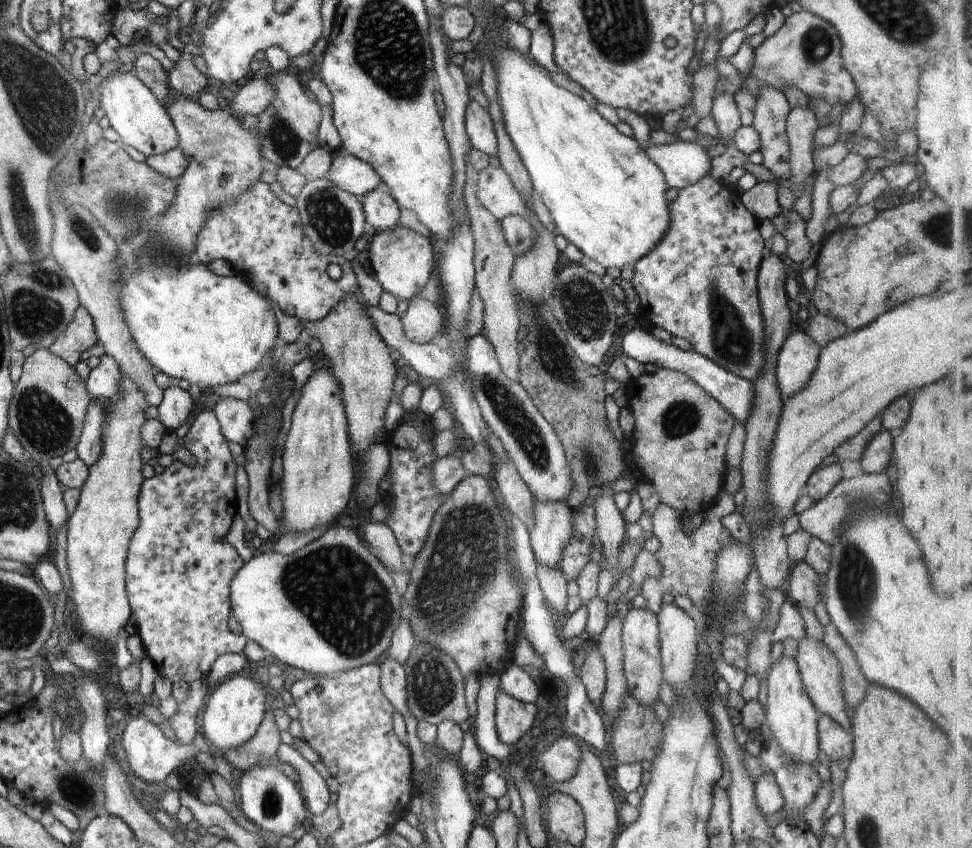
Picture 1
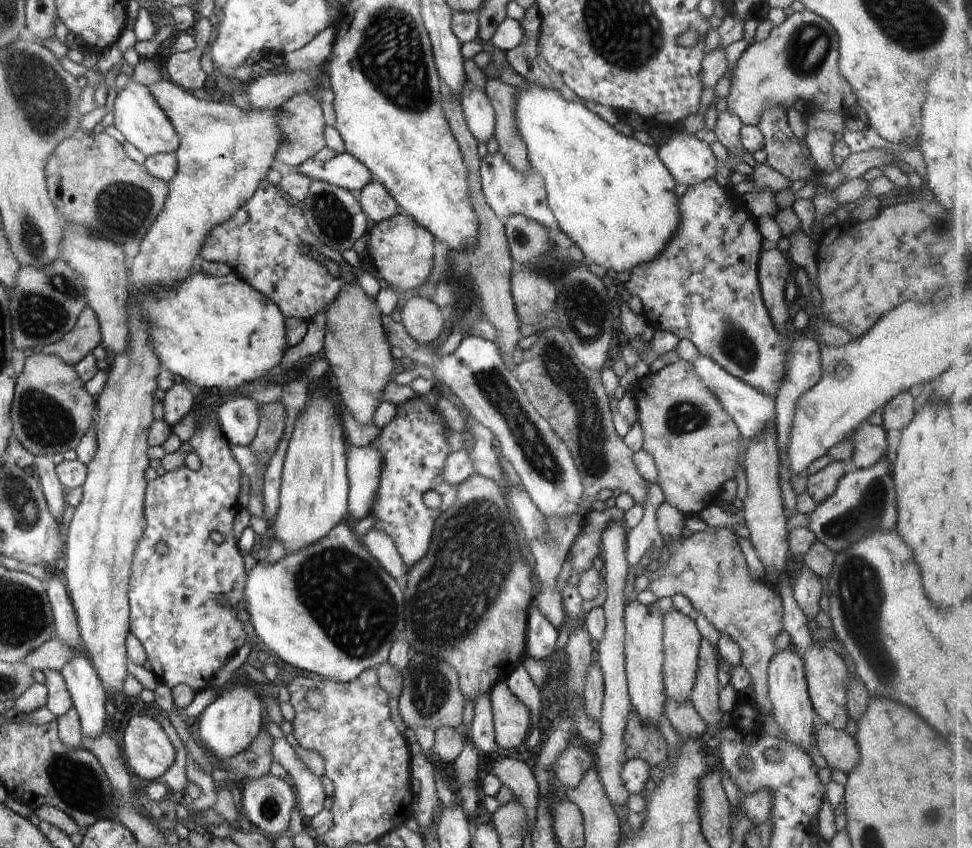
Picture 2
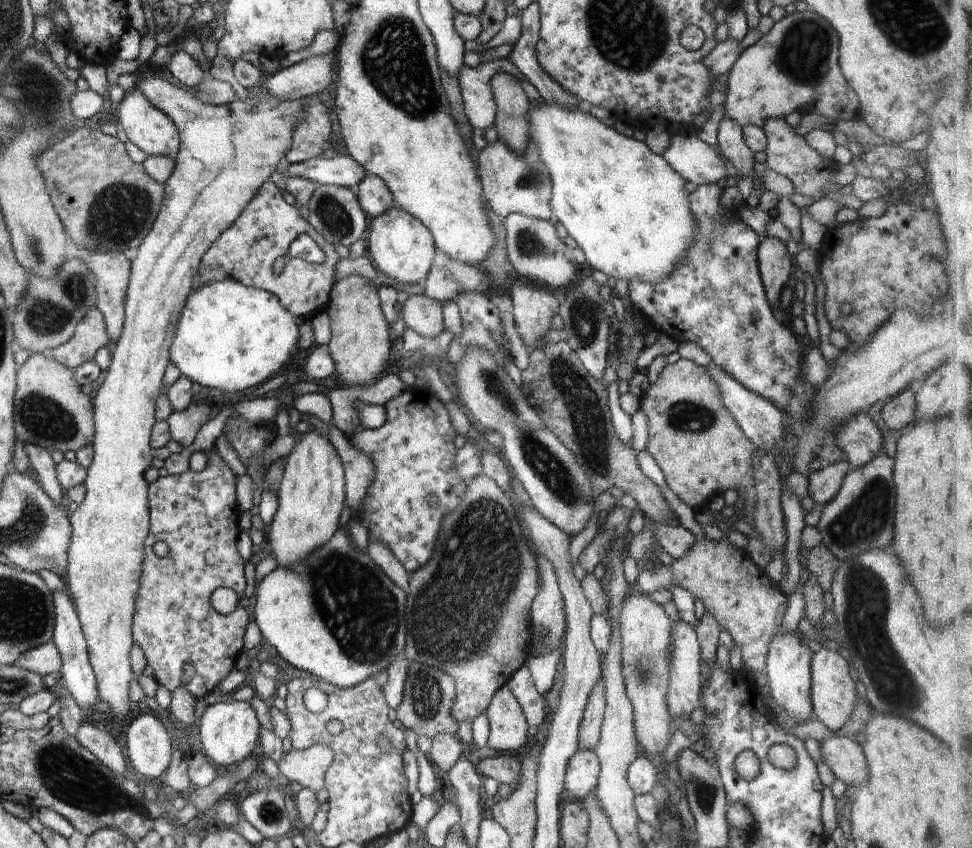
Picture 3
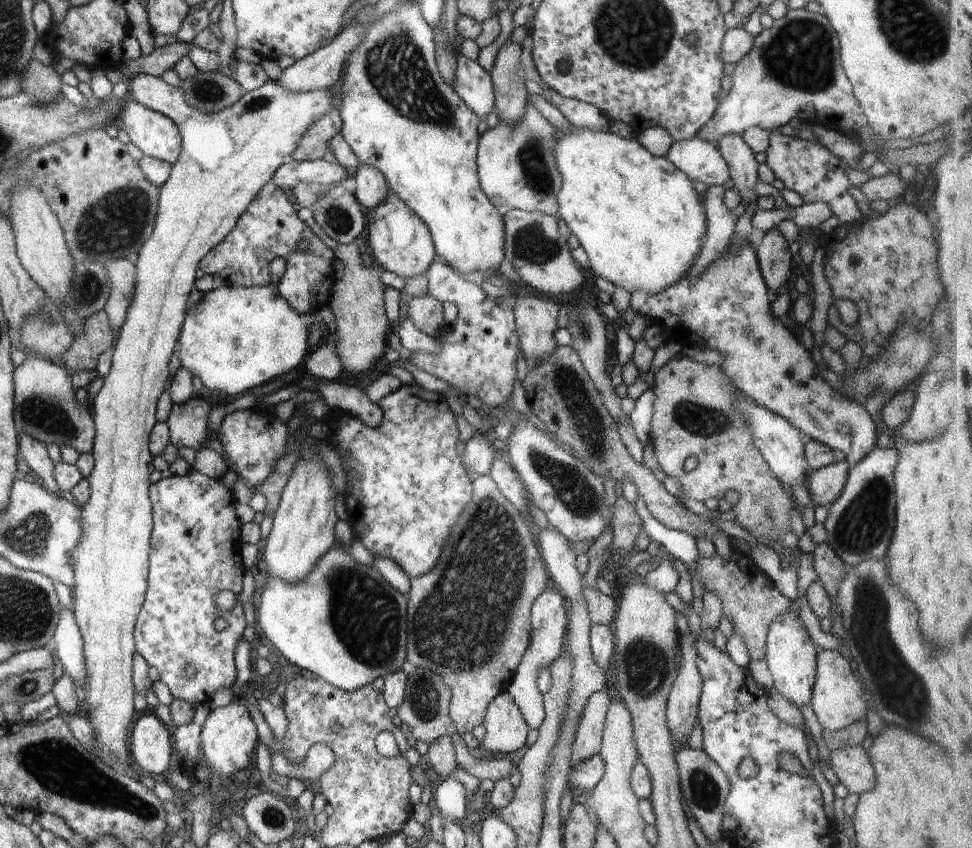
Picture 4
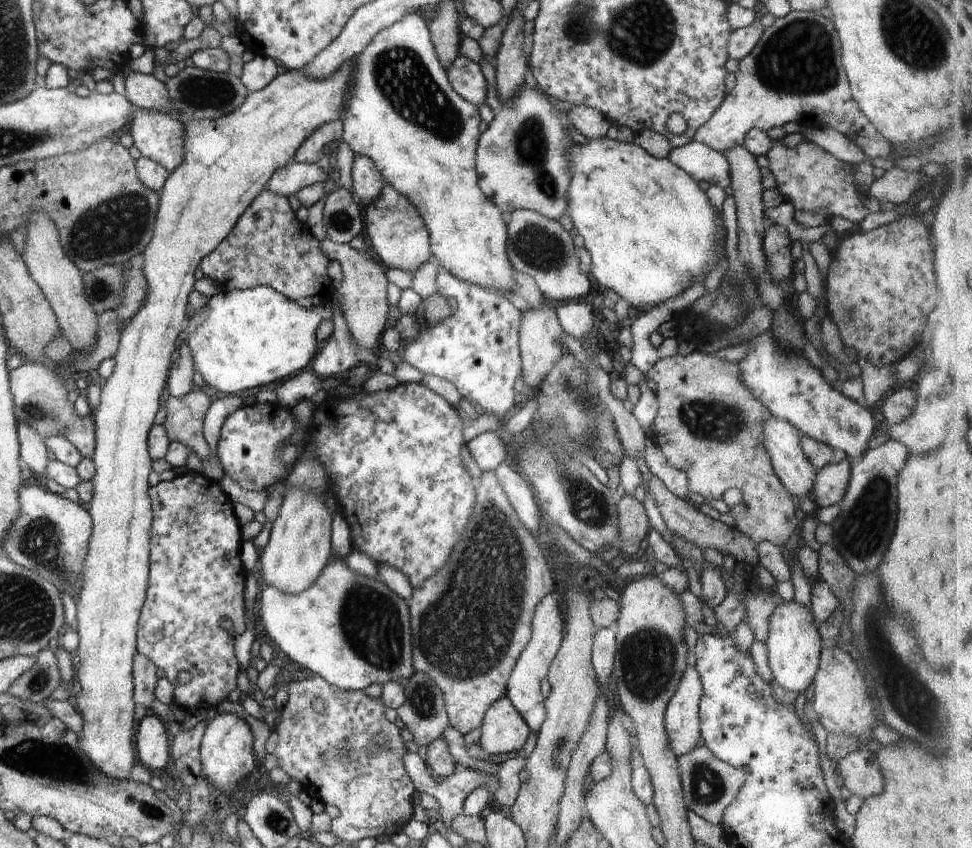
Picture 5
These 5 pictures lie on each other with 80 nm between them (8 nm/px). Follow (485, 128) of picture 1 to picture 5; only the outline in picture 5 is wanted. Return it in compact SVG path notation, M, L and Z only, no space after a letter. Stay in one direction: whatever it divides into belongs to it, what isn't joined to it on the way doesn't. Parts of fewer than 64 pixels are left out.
M458 55L446 70L451 87L469 103L479 107L486 101L486 80L480 65Z

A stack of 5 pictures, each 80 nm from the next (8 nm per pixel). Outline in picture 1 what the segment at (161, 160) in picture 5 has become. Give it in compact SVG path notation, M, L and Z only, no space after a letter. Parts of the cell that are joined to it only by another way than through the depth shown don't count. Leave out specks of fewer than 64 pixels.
M133 72L107 76L96 89L101 94L99 113L108 117L110 126L125 145L136 148L146 157L178 148L179 136L164 104Z

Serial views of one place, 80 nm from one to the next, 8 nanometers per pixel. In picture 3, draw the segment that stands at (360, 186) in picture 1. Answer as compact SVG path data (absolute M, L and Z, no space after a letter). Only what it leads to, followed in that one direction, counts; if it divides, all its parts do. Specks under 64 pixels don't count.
M344 154L330 159L317 157L304 163L283 165L281 171L286 178L306 178L318 185L342 188L360 184L368 174L352 156Z

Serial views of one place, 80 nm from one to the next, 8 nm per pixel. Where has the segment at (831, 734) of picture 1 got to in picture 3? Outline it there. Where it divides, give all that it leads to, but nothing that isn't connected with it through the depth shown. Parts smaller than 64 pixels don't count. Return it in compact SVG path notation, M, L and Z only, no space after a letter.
M832 733L821 741L821 749L824 762L844 785L854 787L868 782L868 764L854 739Z

